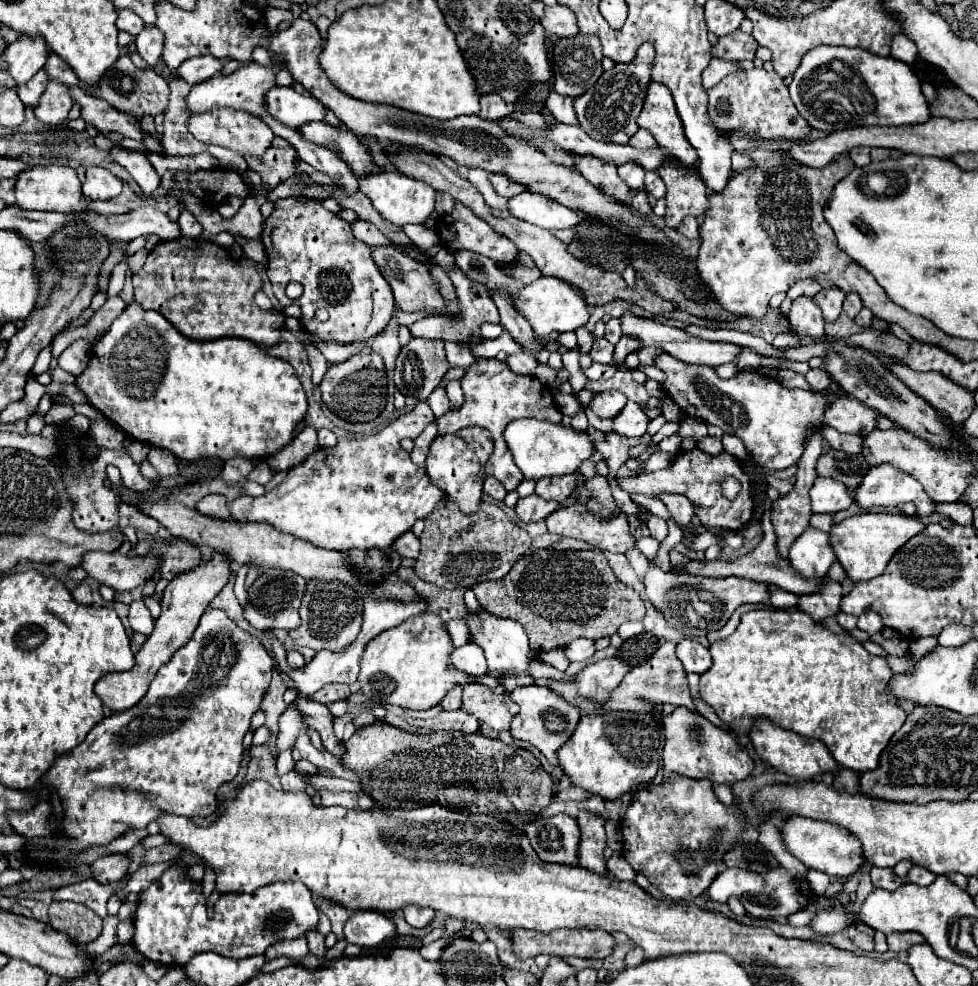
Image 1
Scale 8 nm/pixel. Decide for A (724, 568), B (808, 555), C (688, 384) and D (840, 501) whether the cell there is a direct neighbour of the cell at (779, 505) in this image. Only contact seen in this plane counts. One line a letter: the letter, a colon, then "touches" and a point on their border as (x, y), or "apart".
A: touches (776, 541)
B: touches (795, 539)
C: touches (806, 442)
D: touches (809, 495)

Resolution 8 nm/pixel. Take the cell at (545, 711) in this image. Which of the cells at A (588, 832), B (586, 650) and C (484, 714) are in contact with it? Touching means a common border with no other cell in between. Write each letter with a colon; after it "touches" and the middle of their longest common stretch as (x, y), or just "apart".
A: apart
B: apart
C: touches (517, 713)

